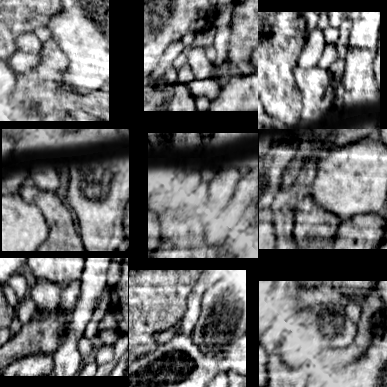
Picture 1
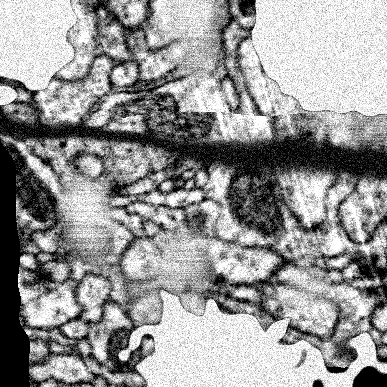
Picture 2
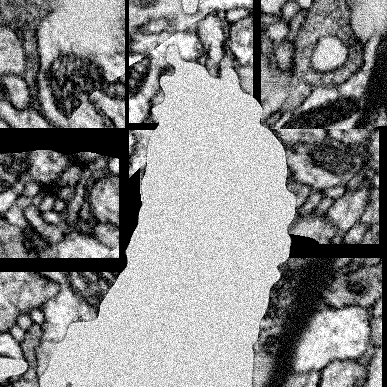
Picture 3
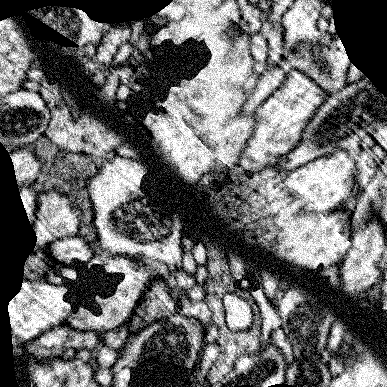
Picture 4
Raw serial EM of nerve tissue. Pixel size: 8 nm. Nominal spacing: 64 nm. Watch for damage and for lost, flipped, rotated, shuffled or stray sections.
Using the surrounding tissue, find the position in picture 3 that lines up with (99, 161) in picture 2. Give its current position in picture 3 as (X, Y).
(328, 41)

